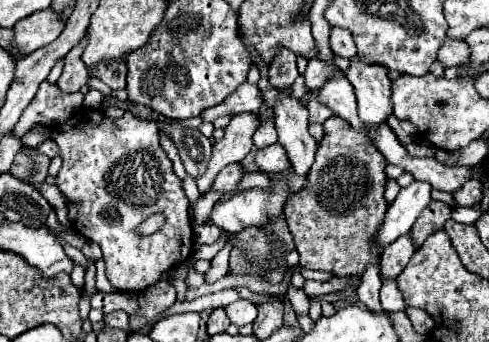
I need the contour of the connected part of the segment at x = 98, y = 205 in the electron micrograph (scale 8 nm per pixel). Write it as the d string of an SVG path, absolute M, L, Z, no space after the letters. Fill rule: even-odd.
M81 107L71 119L49 129L49 139L59 145L63 157L63 167L55 177L55 185L77 205L73 231L101 247L107 277L113 287L119 291L139 293L157 283L163 271L169 271L189 259L193 251L189 201L183 191L183 181L173 173L173 163L159 145L159 129L155 121L137 117L131 111L125 111L121 119L109 119L97 109ZM153 213L165 213L165 223L149 237L135 235L137 225Z

